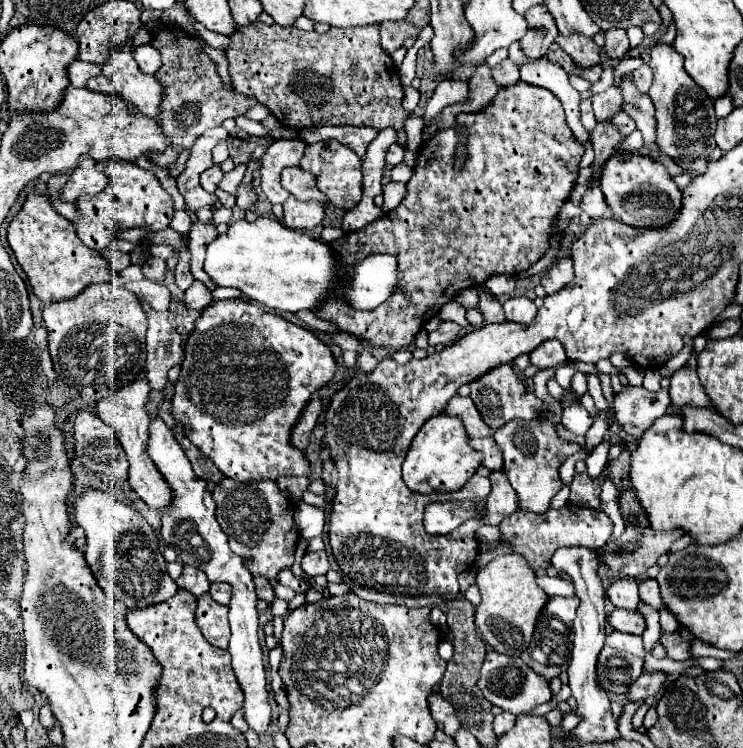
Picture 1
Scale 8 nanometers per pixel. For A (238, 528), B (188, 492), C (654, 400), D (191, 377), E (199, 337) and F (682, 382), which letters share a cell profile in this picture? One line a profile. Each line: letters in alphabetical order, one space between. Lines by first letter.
A
B
C
D E
F

